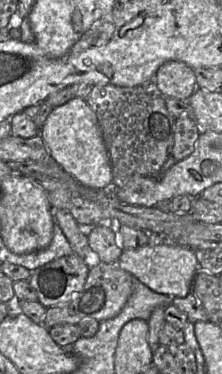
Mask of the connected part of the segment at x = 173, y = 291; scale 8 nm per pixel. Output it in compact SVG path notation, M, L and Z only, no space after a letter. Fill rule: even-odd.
M147 244L136 249L124 249L117 264L153 291L170 297L185 297L199 270L196 251L178 244Z

